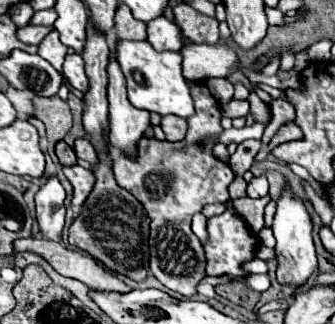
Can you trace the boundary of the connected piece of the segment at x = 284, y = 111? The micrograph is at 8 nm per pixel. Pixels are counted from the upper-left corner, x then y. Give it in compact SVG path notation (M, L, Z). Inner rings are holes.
M278 99L273 100L270 104L271 121L265 127L262 142L269 144L272 137L276 134L278 129L286 122L295 118L295 108L291 103Z

